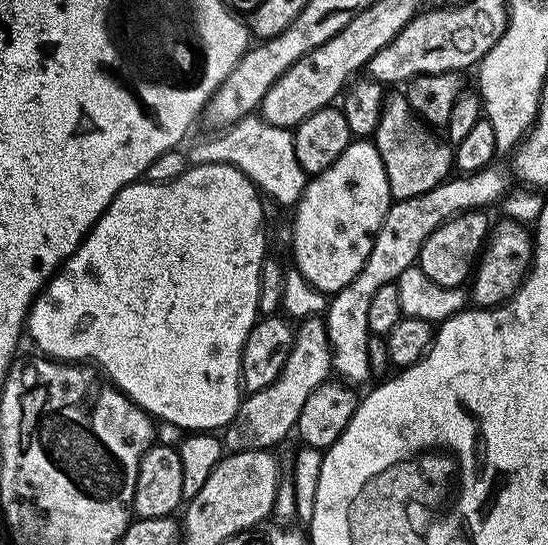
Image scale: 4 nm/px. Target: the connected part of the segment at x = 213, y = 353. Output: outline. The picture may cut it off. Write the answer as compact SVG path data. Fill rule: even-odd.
M196 165L184 169L177 179L155 185L152 181L140 179L134 185L127 185L109 203L103 216L87 232L87 238L77 247L68 261L63 262L59 272L44 285L31 310L27 313L25 333L44 353L59 363L90 363L116 389L120 389L134 405L139 405L160 422L168 421L182 431L223 431L235 420L241 407L241 350L245 339L260 316L257 307L259 298L259 276L267 249L267 237L263 234L265 222L262 215L261 194L250 179L232 165Z

